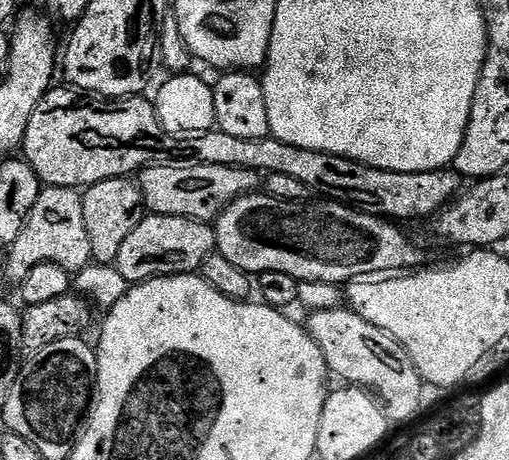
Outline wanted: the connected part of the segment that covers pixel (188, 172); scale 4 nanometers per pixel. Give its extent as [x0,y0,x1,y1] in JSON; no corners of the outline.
[136,164,259,223]

